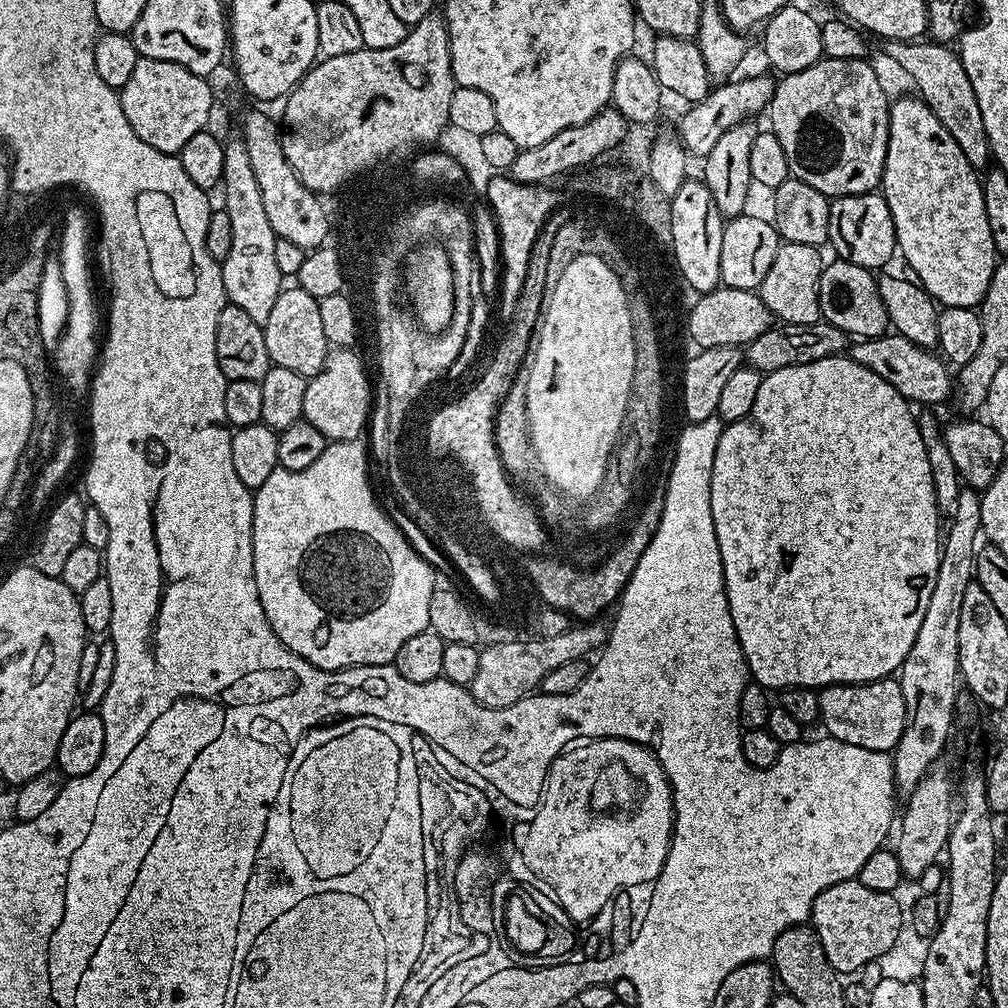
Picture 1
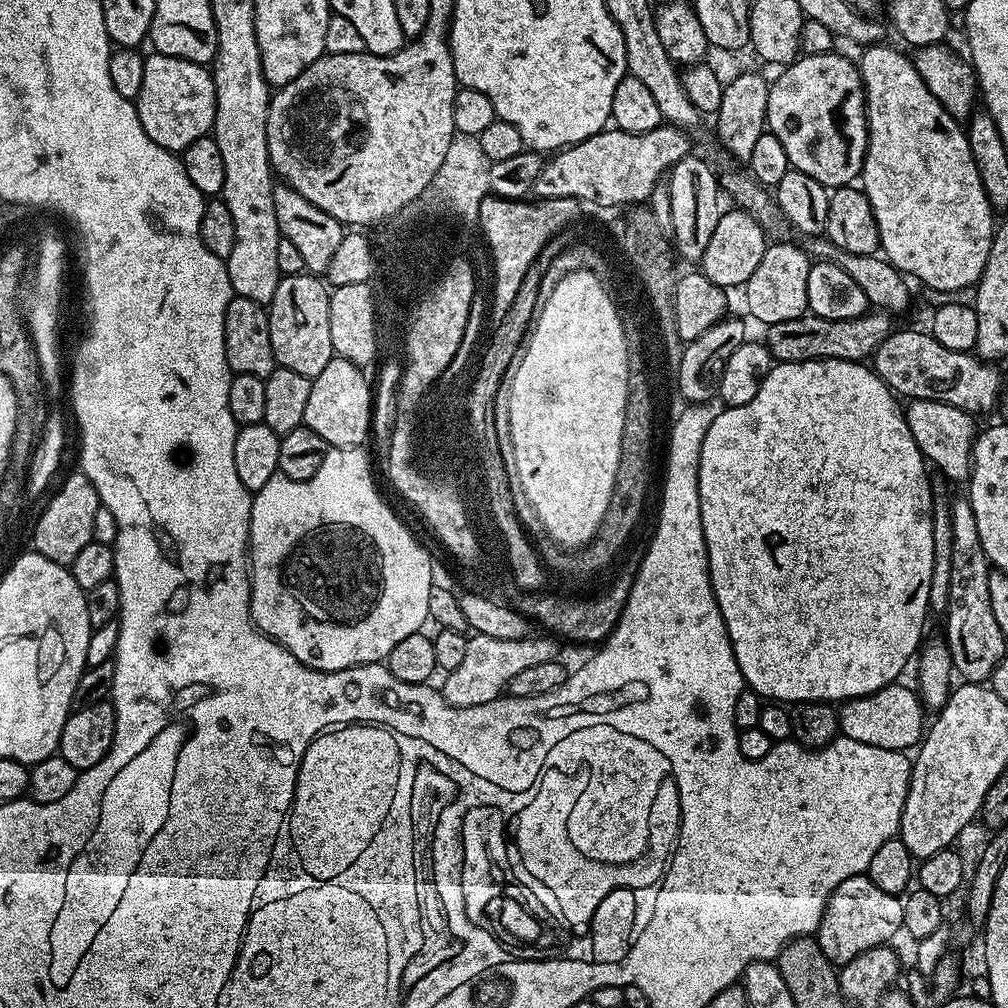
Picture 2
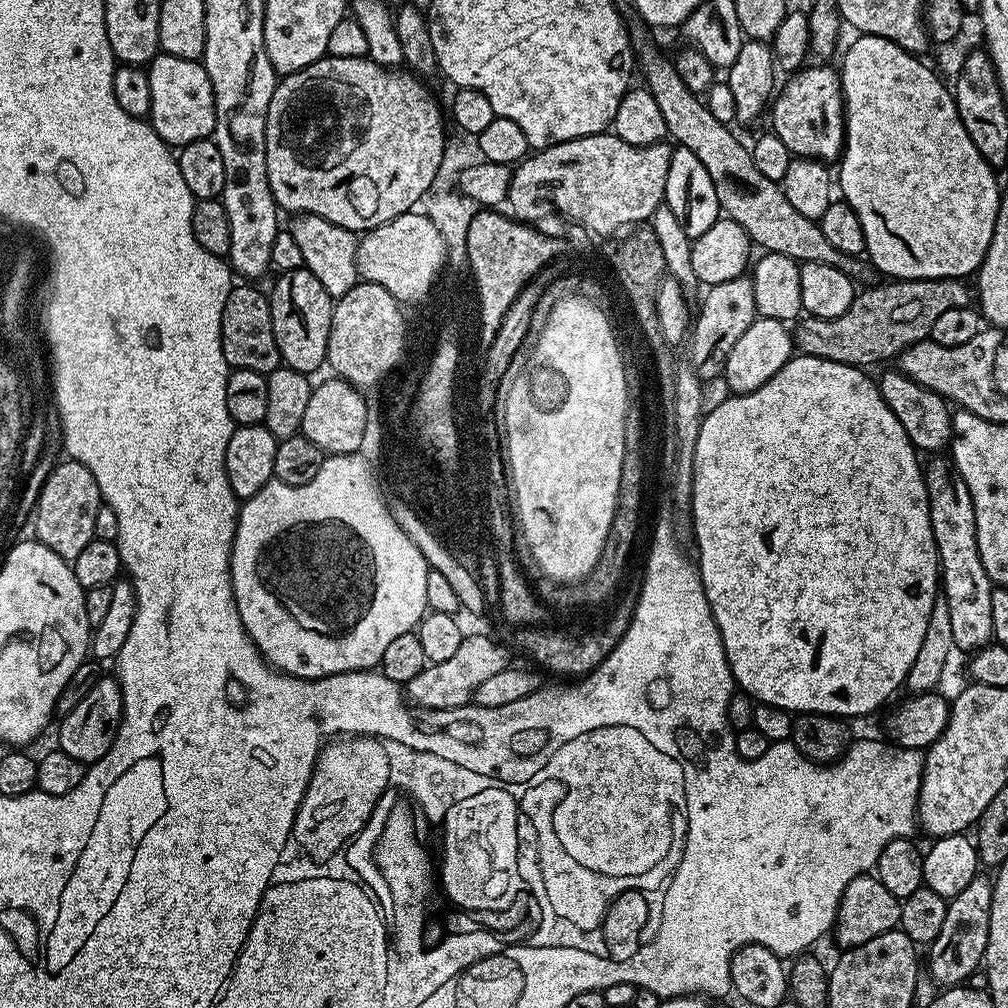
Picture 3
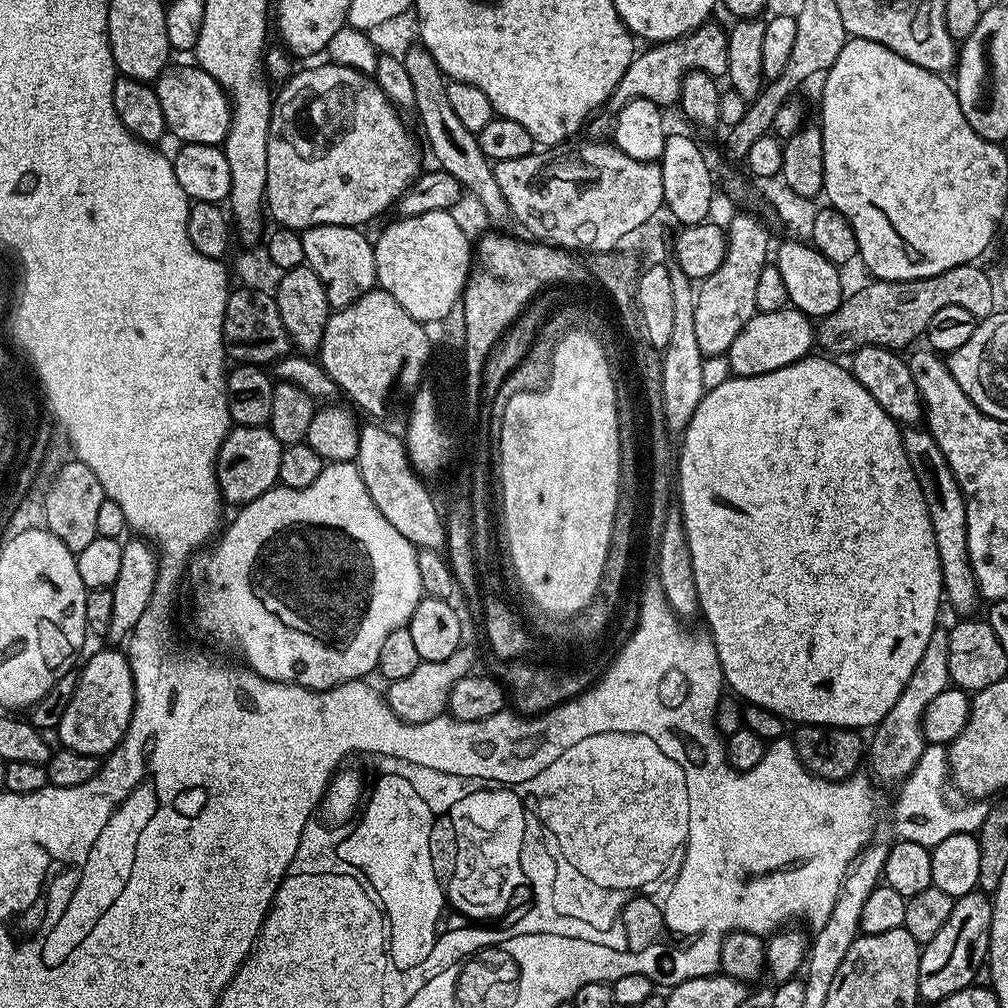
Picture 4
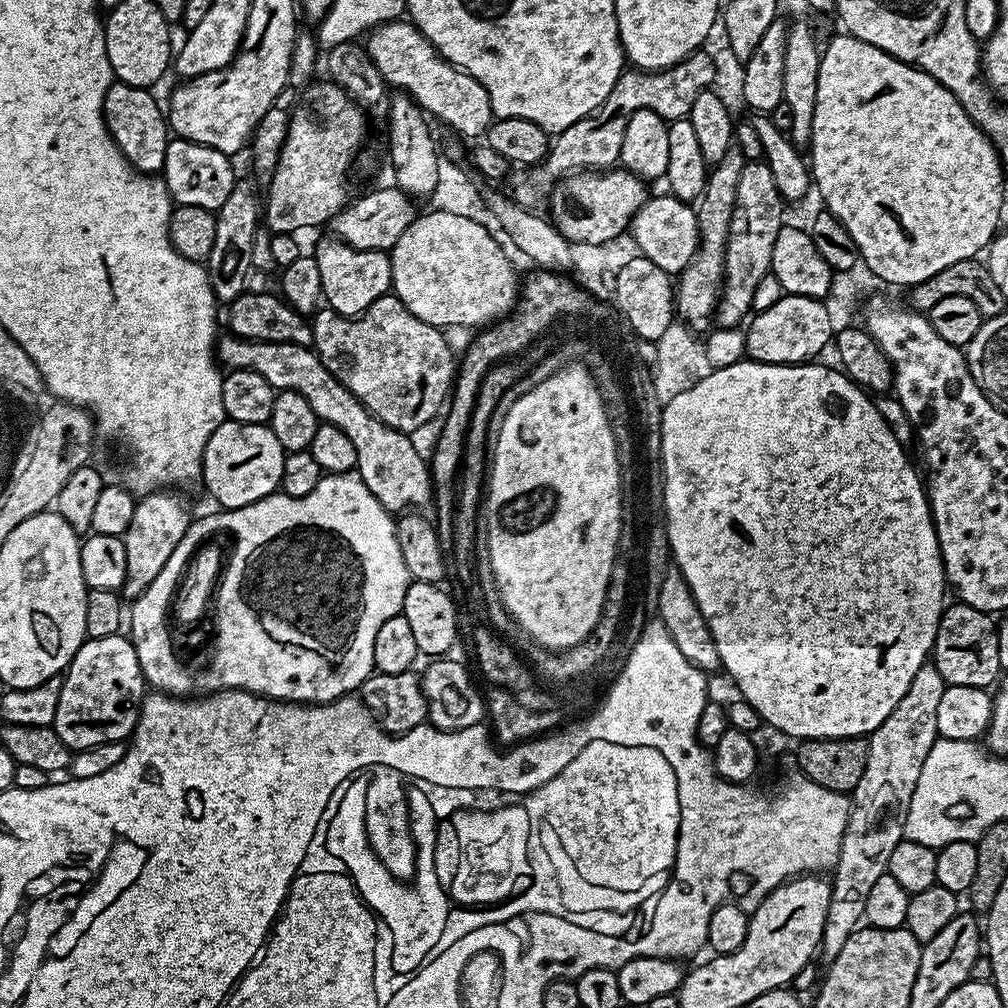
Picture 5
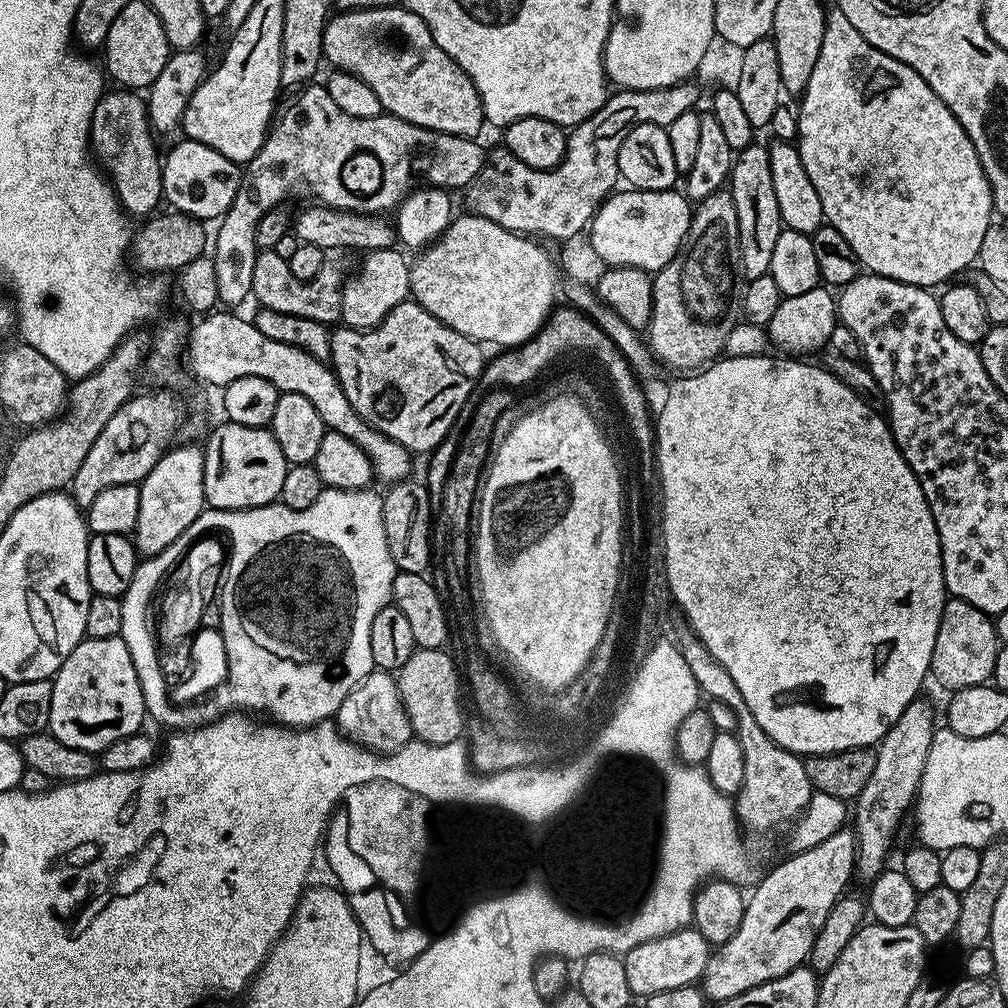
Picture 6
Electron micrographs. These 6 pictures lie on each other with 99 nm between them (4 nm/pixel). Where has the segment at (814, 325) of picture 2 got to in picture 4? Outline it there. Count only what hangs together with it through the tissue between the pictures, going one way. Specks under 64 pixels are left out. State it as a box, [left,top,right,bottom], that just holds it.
[814,263,998,354]

